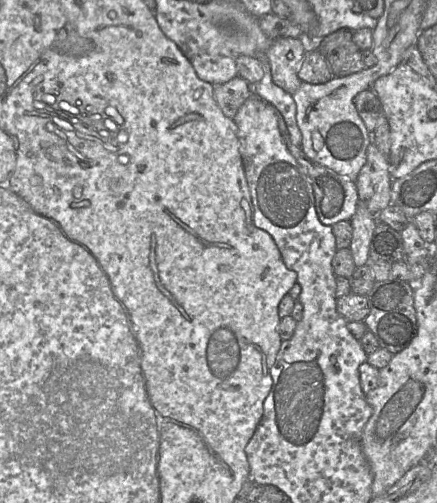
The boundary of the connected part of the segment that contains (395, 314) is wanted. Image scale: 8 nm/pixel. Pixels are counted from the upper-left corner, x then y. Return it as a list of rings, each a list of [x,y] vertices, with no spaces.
[[[385,280],[376,281],[367,295],[370,311],[363,322],[376,337],[379,347],[393,355],[406,348],[416,334],[414,292],[415,283]]]

